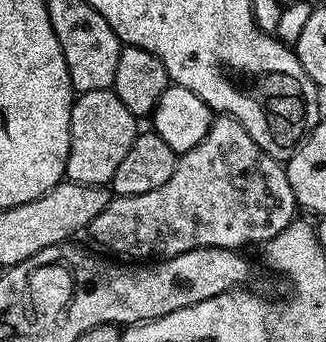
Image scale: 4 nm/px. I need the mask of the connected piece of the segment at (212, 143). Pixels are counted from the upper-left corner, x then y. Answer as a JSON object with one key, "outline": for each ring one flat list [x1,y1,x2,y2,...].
{"outline":[[217,116,209,135,193,150,178,157,175,172,167,184,139,196,114,197,105,205,103,212,89,222,87,234,99,245,106,246,110,250,108,253,118,259,164,260,203,248,240,251,245,248,241,246,249,246,252,242,268,243,295,221,296,214,293,213,298,213,298,210,297,198,285,175,285,166,263,152,239,120]]}

